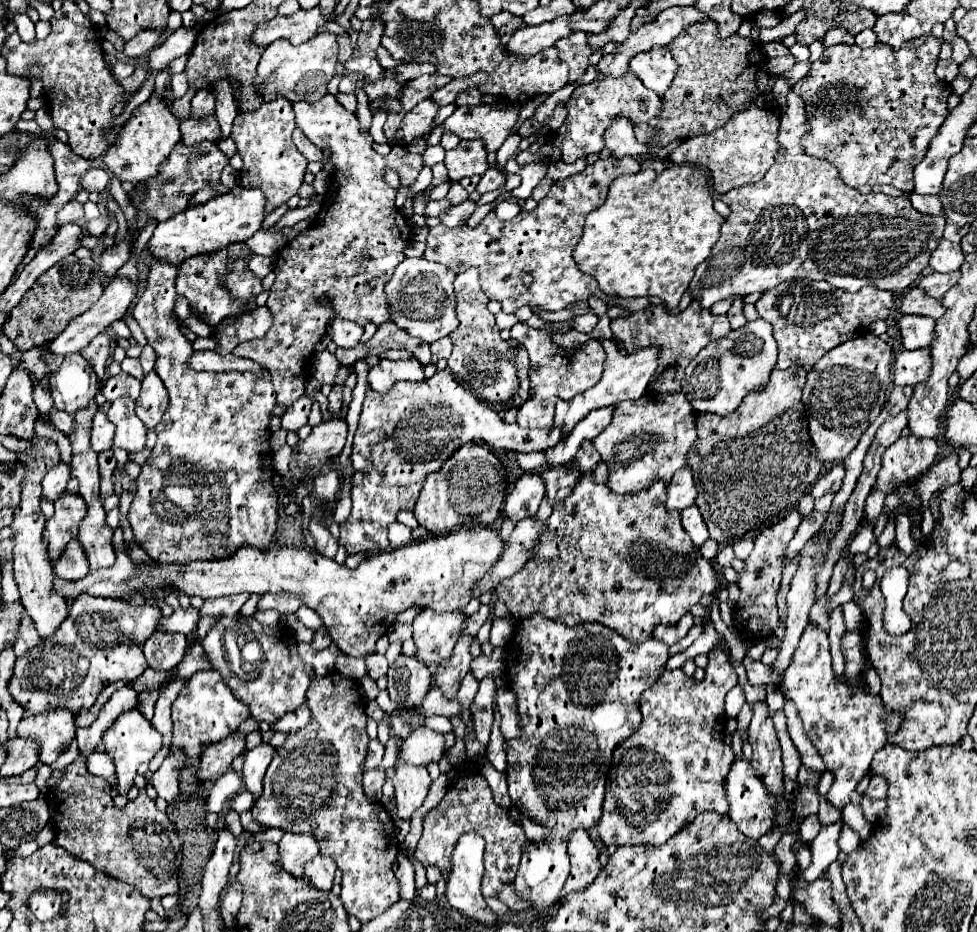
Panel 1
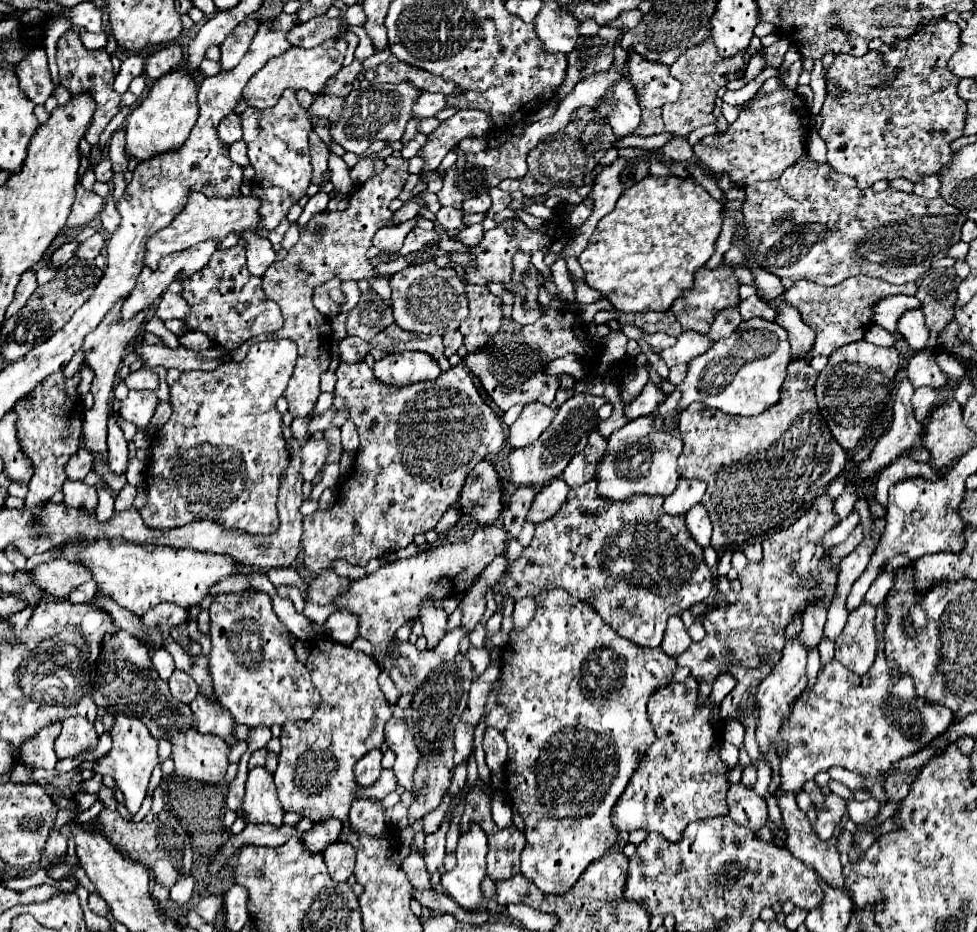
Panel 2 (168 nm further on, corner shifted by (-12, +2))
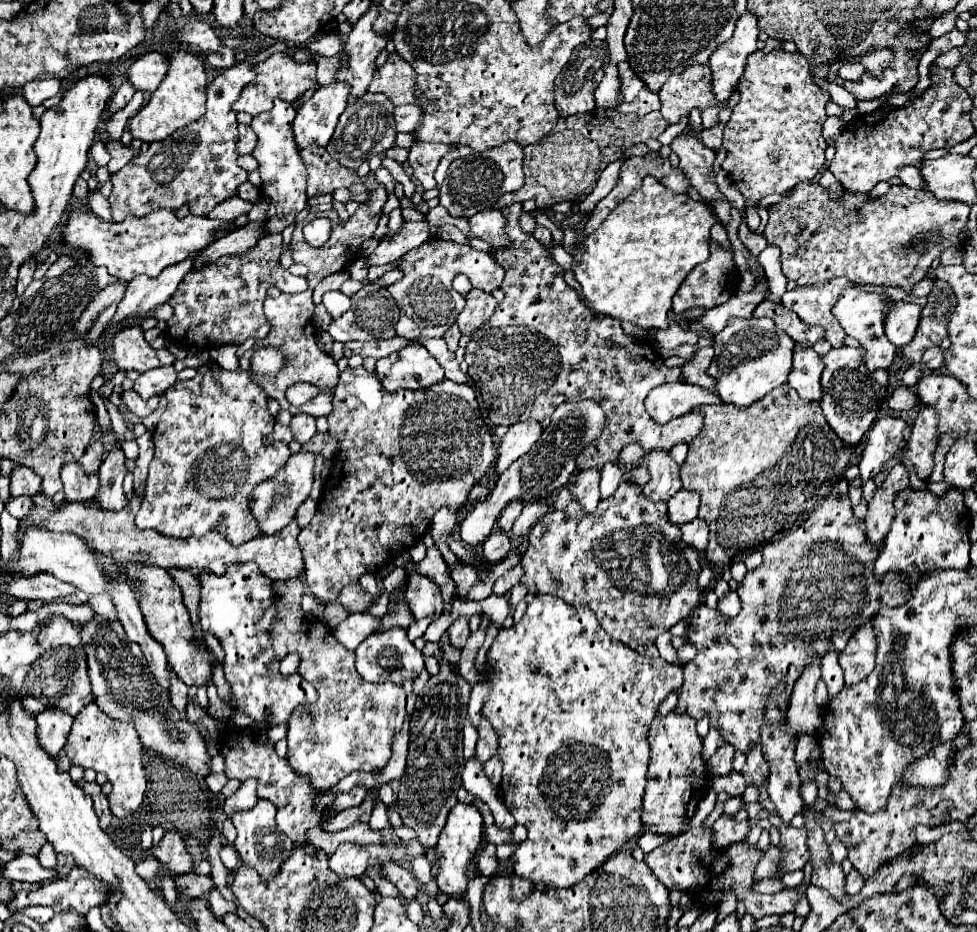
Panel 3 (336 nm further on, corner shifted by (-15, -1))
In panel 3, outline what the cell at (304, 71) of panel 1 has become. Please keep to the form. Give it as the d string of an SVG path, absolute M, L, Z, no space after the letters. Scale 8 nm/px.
M273 54L273 56L269 56L267 60L255 64L255 74L257 74L255 80L249 82L249 84L243 88L239 100L233 104L231 110L235 110L235 112L247 112L247 114L255 116L255 114L259 114L259 112L271 110L275 98L281 98L281 100L285 100L285 102L293 102L295 98L305 96L307 90L309 90L311 84L313 84L313 78L315 78L315 74L317 74L317 66L315 66L313 62L295 64L295 60L289 58L289 56L285 56L285 54Z

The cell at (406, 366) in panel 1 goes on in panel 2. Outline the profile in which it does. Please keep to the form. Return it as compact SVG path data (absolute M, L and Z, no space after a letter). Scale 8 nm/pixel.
M402 351L376 361L374 375L386 385L402 387L418 381L434 381L440 375L440 367L430 355L420 351Z

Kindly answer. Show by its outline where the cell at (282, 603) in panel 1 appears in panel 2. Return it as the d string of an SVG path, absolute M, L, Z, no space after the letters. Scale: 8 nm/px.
M324 571L324 575L316 575L306 589L306 603L330 605L334 597L338 597L344 589L348 589L350 579L340 577L334 571Z

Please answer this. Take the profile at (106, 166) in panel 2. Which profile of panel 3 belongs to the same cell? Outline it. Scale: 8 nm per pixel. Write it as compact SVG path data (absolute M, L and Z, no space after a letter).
M119 140L107 142L107 148L109 148L109 154L111 154L111 162L109 162L109 172L111 174L119 172L133 158L131 146L123 146Z

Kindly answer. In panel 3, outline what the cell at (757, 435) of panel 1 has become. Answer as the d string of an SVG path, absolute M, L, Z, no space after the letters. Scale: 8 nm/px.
M783 384L779 388L773 390L773 394L769 394L769 398L765 396L763 400L755 402L755 406L747 406L743 410L735 408L735 406L709 406L709 410L701 410L705 414L705 426L703 426L703 432L693 440L693 446L689 446L689 454L687 454L687 460L685 464L681 466L681 480L683 480L683 488L691 488L695 492L701 494L701 508L699 508L699 518L705 520L709 524L709 548L705 552L705 560L709 564L727 564L727 562L733 562L733 560L743 560L751 550L759 548L761 544L765 544L769 538L777 536L777 534L783 534L785 530L791 532L795 530L797 526L801 526L807 516L811 514L811 510L815 510L815 506L825 498L825 494L829 492L829 486L833 486L839 478L843 478L843 472L849 464L849 458L851 458L851 450L845 442L841 442L837 438L837 434L831 430L831 426L827 424L823 412L821 412L821 406L815 404L815 402L809 402L799 398L799 394L795 394L795 390L791 390L789 384Z

